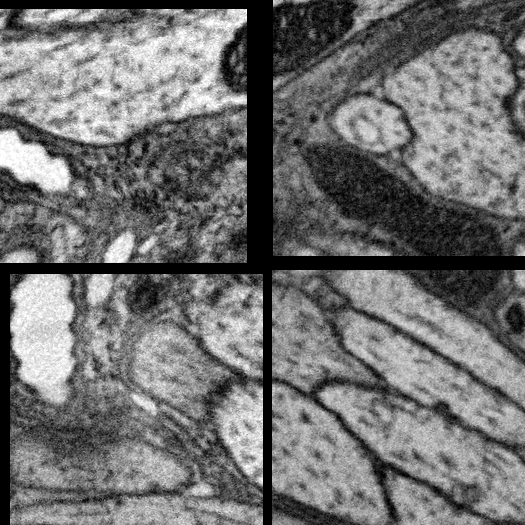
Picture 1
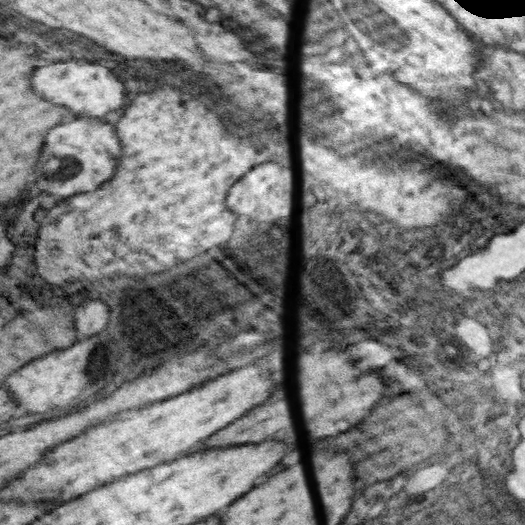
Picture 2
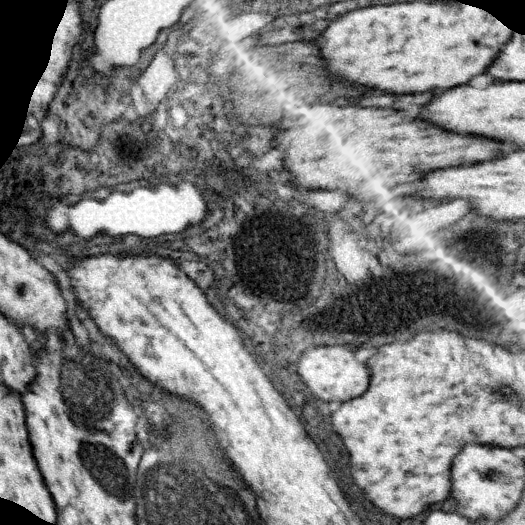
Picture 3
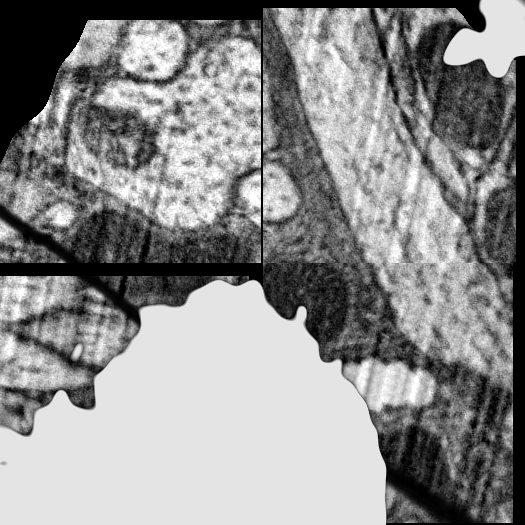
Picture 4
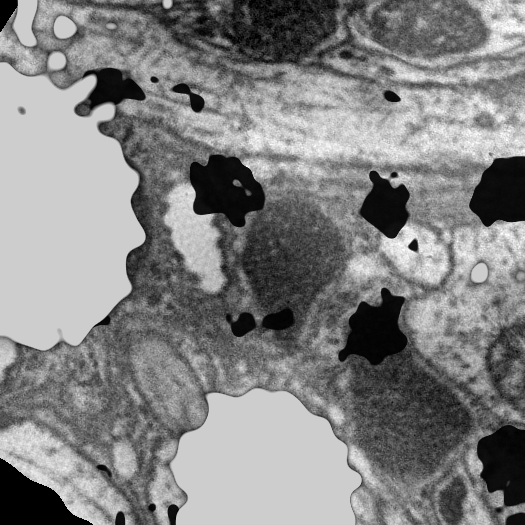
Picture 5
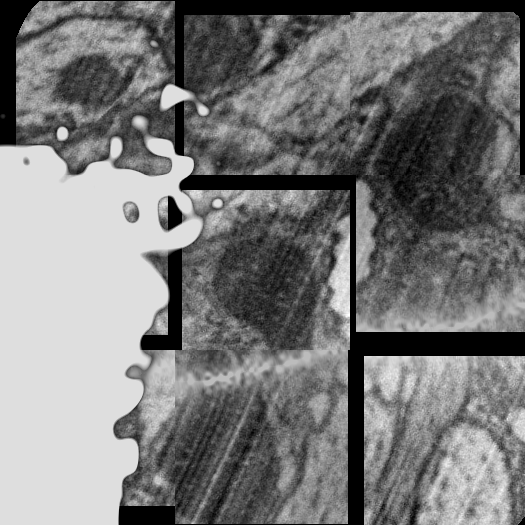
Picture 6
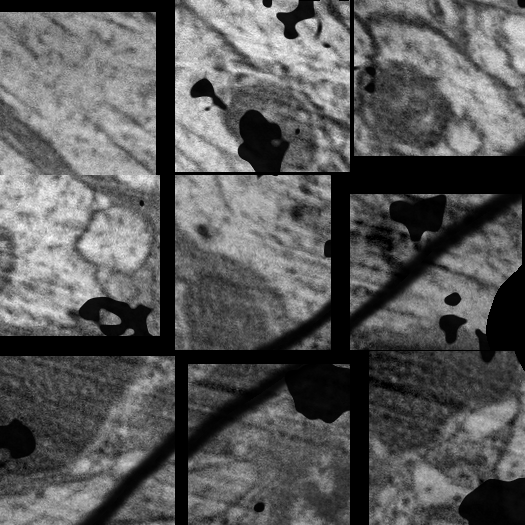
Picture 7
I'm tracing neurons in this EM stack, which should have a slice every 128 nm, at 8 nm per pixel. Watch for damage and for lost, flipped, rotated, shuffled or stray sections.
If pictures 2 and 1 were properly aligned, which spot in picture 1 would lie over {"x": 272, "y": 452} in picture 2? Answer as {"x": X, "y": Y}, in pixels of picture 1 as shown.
{"x": 353, "y": 407}

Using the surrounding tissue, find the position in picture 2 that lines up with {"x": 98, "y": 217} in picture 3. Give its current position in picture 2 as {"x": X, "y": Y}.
{"x": 498, "y": 261}

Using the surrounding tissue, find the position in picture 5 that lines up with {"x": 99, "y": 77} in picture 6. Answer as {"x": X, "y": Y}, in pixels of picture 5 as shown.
{"x": 409, "y": 28}

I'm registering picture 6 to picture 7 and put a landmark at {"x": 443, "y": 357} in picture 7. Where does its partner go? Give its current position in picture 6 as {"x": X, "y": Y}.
{"x": 434, "y": 166}

